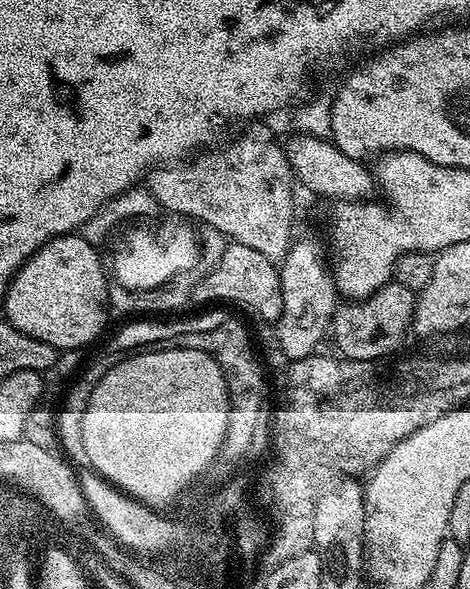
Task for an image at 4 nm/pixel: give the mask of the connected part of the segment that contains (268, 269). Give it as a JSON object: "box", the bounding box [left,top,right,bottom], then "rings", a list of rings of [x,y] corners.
{"box":[191,243,282,322],"rings":[[[229,243],[222,258],[213,266],[211,272],[192,288],[191,303],[204,304],[207,300],[225,300],[228,304],[237,304],[256,315],[257,321],[274,322],[282,312],[282,286],[280,269],[266,254],[250,250],[250,246]]]}

